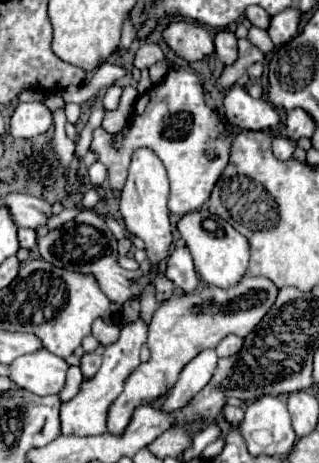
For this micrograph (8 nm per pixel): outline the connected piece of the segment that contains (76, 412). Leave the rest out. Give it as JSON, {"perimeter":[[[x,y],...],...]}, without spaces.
{"perimeter":[[[138,319],[134,325],[122,327],[120,339],[104,349],[104,361],[102,361],[100,371],[92,379],[84,381],[84,385],[80,387],[78,395],[72,401],[62,403],[60,421],[62,421],[64,435],[86,437],[86,435],[102,435],[108,431],[106,429],[108,409],[116,401],[116,397],[122,393],[126,379],[140,365],[140,347],[146,343],[146,335],[148,335],[148,325],[142,319]]]}

